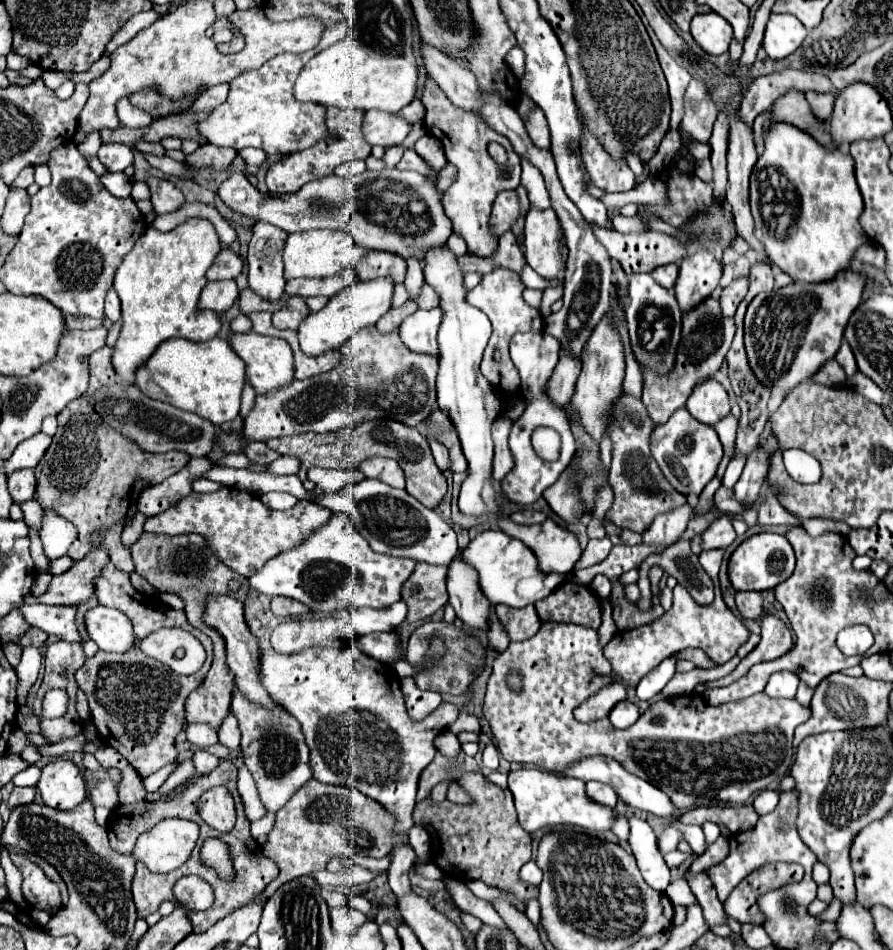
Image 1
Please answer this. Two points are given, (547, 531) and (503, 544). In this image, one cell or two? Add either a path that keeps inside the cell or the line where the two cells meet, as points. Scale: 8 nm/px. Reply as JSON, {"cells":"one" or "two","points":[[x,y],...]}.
{"cells":"two","points":[[495,525],[502,532],[508,534],[508,536],[521,540],[529,549],[532,549],[542,572],[569,576]]}

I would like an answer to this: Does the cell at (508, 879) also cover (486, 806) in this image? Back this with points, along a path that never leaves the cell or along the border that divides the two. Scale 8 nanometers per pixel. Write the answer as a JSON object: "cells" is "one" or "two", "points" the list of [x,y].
{"cells":"one","points":[[502,879],[481,851]]}

